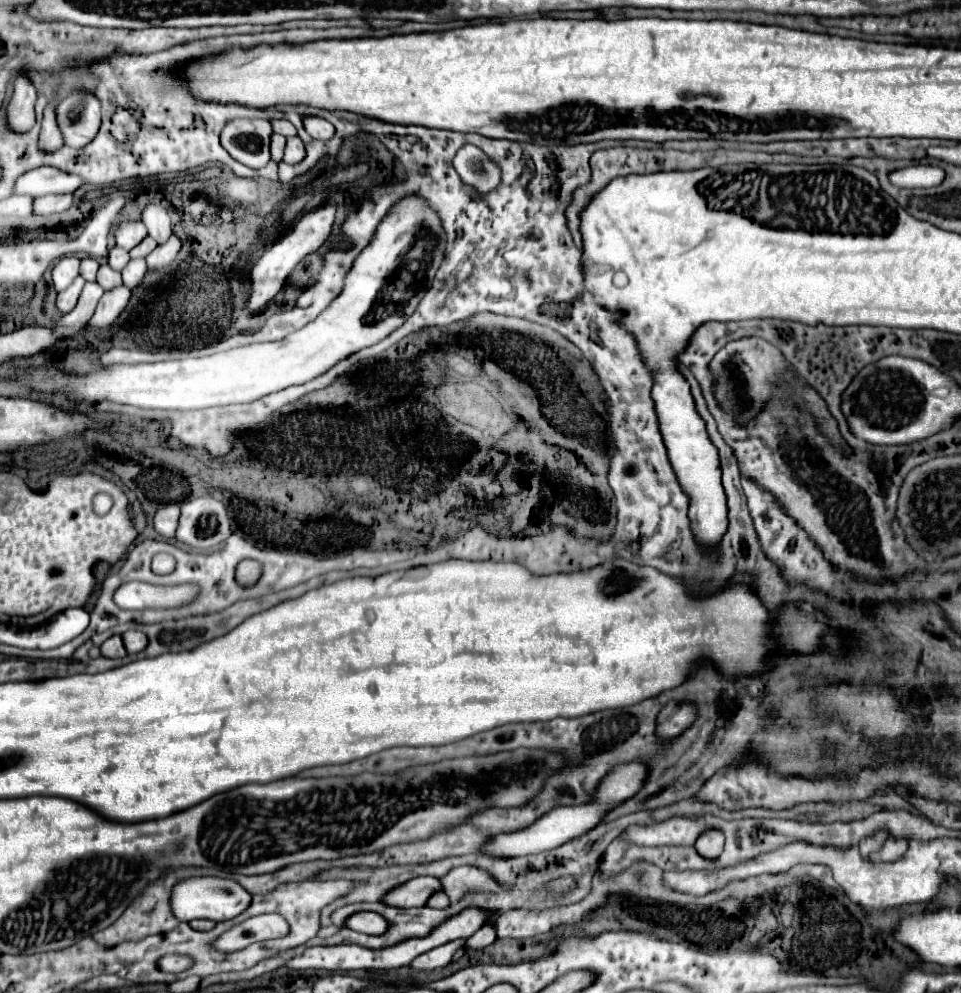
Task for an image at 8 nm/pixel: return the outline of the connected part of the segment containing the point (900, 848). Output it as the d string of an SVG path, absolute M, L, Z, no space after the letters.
M888 837L882 845L880 851L872 853L872 861L896 861L904 855L904 851L908 849L908 843L898 839L898 837Z

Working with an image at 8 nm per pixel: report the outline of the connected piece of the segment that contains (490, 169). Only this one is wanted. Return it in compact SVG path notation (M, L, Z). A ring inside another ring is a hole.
M464 145L452 163L462 181L474 185L480 193L488 193L500 183L500 169L474 145Z

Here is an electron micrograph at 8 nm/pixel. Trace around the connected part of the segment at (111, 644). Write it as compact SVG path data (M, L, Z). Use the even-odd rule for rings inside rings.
M114 635L114 637L106 639L100 649L102 649L104 657L112 657L112 659L114 657L126 657L126 647L124 647L124 641L122 641L120 635Z

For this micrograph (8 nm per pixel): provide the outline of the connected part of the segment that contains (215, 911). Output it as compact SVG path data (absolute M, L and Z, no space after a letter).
M186 877L172 887L170 895L170 909L178 921L192 921L192 919L212 919L212 921L226 921L242 913L250 905L250 893L242 889L234 879L222 877Z

